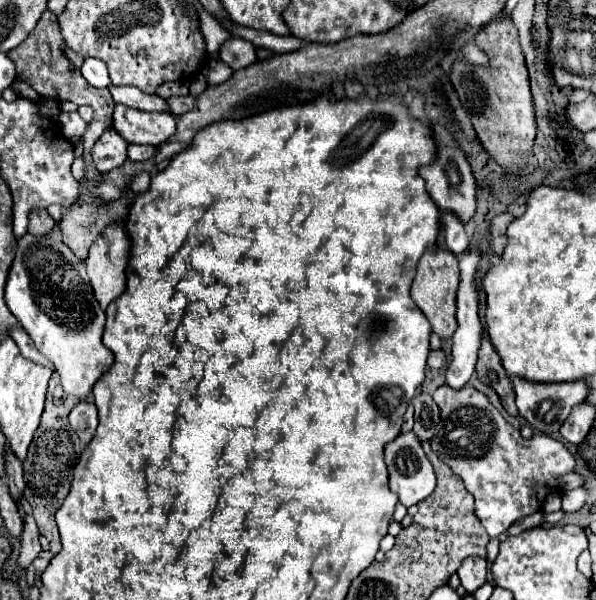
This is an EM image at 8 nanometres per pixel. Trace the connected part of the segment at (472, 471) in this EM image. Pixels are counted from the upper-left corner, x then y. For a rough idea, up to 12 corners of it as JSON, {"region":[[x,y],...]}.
{"region":[[441,385],[431,449],[489,537],[537,513],[575,457]]}

